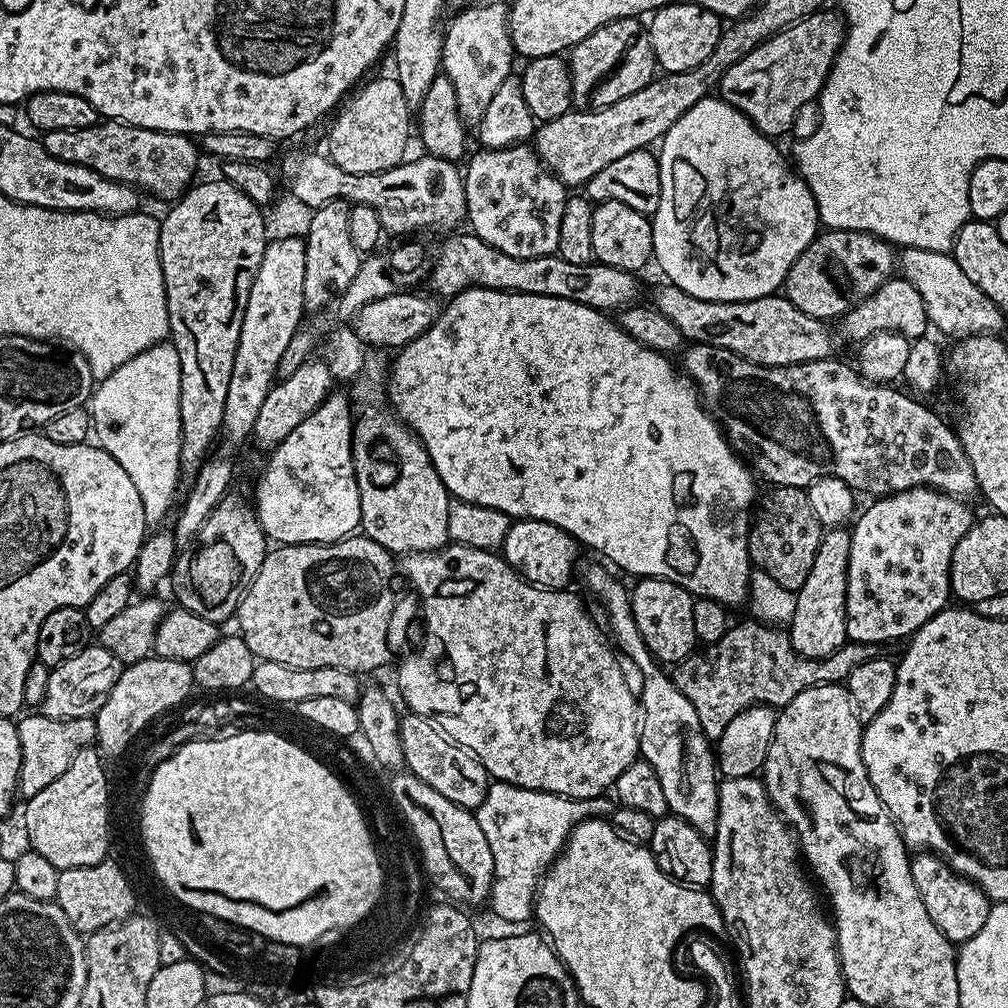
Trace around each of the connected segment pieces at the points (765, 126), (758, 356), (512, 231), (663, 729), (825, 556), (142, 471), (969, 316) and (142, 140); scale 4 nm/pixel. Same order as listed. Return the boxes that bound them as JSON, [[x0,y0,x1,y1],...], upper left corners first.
[[718,10,846,138],[650,282,833,368],[462,143,570,258],[588,568,718,837],[786,527,851,660],[90,342,182,525],[898,247,1005,338],[42,122,201,202]]

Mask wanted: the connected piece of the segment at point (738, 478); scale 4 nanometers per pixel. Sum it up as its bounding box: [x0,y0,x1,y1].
[386,288,758,606]

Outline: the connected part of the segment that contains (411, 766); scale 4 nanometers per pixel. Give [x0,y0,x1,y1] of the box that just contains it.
[400,714,490,810]

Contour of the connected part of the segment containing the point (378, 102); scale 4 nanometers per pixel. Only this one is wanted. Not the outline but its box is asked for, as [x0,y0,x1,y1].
[326,74,414,174]

